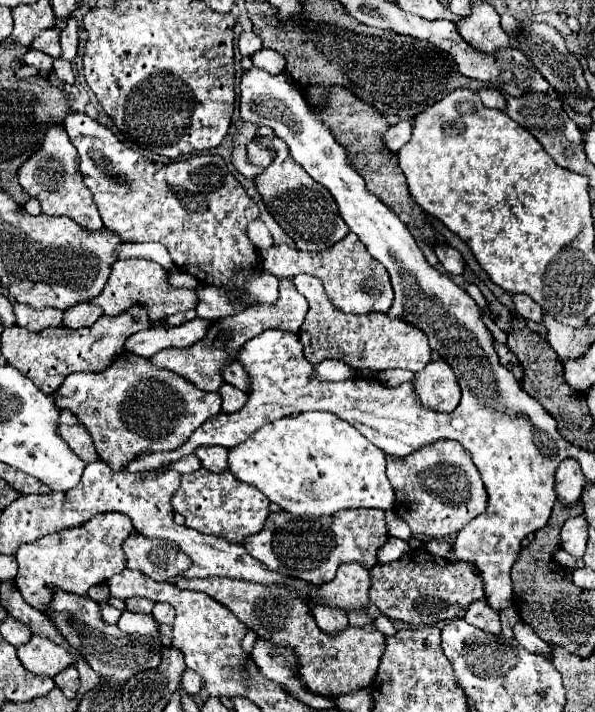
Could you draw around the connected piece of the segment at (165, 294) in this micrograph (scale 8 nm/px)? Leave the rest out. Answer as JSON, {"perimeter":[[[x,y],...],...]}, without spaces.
{"perimeter":[[[125,259],[125,261],[117,261],[111,267],[111,275],[109,275],[109,281],[107,281],[105,289],[87,303],[101,307],[105,315],[117,315],[117,313],[123,313],[125,309],[129,309],[129,305],[133,305],[133,301],[145,305],[151,321],[161,321],[163,317],[167,317],[171,313],[195,309],[197,295],[195,295],[193,289],[177,289],[177,287],[167,285],[165,269],[157,263],[153,263],[153,261]]]}

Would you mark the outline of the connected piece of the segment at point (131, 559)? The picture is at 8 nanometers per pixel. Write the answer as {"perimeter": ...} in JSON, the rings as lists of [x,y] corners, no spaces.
{"perimeter":[[[131,533],[125,539],[123,551],[127,555],[127,567],[143,571],[155,581],[171,581],[191,567],[191,559],[177,549],[173,541],[149,539],[139,533]]]}

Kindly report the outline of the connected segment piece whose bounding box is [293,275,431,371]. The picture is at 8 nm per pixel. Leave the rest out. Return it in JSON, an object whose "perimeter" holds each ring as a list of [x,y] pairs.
{"perimeter":[[[297,275],[293,279],[297,291],[309,301],[309,311],[299,329],[299,341],[305,349],[305,357],[311,363],[321,363],[323,359],[341,359],[357,371],[385,371],[385,369],[409,369],[421,371],[431,361],[431,347],[427,335],[411,323],[393,319],[387,313],[365,313],[353,315],[337,309],[325,295],[323,285],[317,277]]]}

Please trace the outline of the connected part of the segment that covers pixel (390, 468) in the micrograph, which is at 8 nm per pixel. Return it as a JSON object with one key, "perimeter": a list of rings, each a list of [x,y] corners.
{"perimeter":[[[435,441],[407,457],[387,457],[387,477],[395,489],[393,511],[407,521],[415,537],[445,539],[459,533],[487,509],[487,493],[471,453],[457,441]]]}

